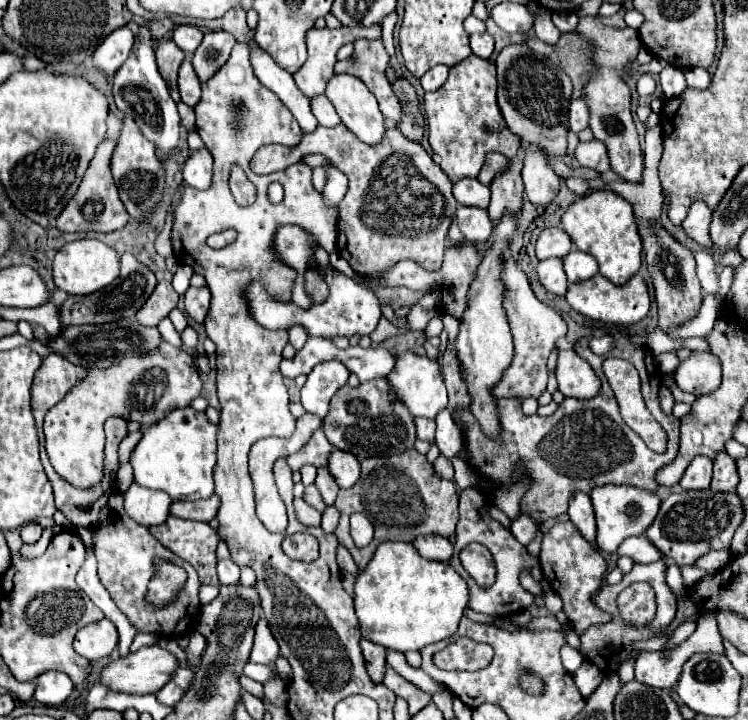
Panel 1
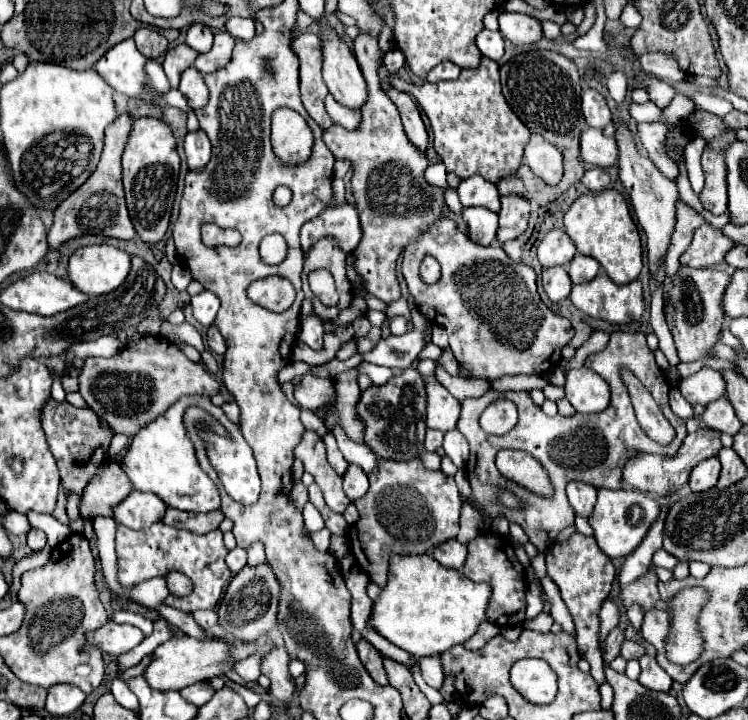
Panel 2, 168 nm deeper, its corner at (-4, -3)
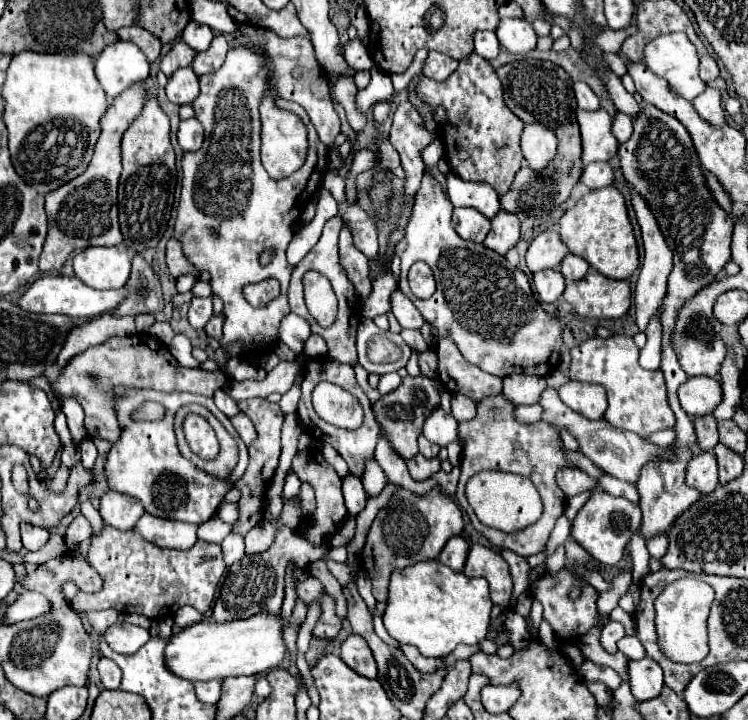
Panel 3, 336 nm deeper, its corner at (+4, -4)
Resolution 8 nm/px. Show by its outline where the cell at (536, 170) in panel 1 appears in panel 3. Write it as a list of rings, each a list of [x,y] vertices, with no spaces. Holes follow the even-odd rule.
[[[526,124],[522,132],[522,154],[532,172],[542,172],[554,162],[556,136],[542,124]]]

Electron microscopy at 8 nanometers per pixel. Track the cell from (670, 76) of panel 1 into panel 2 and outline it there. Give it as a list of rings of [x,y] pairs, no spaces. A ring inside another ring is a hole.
[[[696,93],[692,97],[694,105],[710,111],[710,113],[716,113],[716,115],[726,115],[732,111],[732,103],[726,101],[726,99],[720,99],[720,97],[714,97],[714,95],[704,95],[704,93]]]

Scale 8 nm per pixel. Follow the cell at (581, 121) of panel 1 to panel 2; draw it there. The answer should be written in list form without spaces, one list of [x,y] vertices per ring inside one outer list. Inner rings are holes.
[[[584,89],[584,93],[582,93],[582,111],[584,111],[584,119],[590,127],[604,129],[612,121],[606,99],[596,89]]]

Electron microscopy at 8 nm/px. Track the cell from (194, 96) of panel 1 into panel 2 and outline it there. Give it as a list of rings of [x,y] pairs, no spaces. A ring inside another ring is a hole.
[[[188,67],[184,73],[182,73],[182,79],[180,79],[180,85],[178,85],[180,93],[186,97],[188,105],[196,111],[198,107],[206,105],[206,83],[204,83],[204,77],[194,69],[194,67]]]

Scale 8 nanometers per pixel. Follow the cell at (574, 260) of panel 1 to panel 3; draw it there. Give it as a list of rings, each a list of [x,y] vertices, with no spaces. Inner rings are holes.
[[[568,254],[564,260],[562,260],[562,276],[566,278],[566,282],[576,282],[580,280],[582,276],[586,276],[586,272],[590,270],[590,264],[580,258],[580,256],[574,256],[574,254]]]

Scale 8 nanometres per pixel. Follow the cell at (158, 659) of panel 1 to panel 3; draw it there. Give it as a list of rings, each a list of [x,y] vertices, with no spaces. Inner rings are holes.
[[[258,614],[258,616],[250,616],[246,620],[232,620],[232,622],[198,622],[192,624],[188,628],[182,628],[180,632],[172,634],[166,646],[166,668],[170,668],[170,672],[174,672],[174,676],[182,676],[184,680],[196,682],[196,680],[224,680],[228,676],[252,676],[258,672],[268,672],[270,668],[280,666],[284,654],[286,654],[286,646],[282,640],[282,628],[284,622],[278,616],[272,614]]]

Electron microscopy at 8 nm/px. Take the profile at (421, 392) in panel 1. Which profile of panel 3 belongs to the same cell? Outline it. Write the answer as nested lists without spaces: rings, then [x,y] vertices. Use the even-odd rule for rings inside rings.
[[[440,406],[426,418],[424,422],[424,436],[440,446],[448,446],[452,442],[458,442],[458,422],[452,414],[444,412]]]

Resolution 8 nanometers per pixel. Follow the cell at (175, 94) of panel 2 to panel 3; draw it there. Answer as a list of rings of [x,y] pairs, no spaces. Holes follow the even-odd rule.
[[[118,40],[94,60],[96,78],[104,88],[106,96],[116,98],[132,84],[146,82],[150,76],[150,64],[144,52],[132,44]]]

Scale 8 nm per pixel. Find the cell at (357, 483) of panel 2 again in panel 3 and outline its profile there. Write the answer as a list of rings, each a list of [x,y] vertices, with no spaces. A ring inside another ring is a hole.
[[[350,474],[350,476],[346,476],[342,480],[342,490],[344,490],[344,500],[346,500],[348,514],[356,516],[364,508],[366,500],[368,500],[368,496],[366,496],[366,492],[362,488],[362,480],[358,476]]]

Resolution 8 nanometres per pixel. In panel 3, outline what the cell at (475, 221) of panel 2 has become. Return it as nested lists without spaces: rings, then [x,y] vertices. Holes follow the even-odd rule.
[[[454,208],[454,228],[460,238],[482,244],[490,232],[490,220],[474,208]]]

